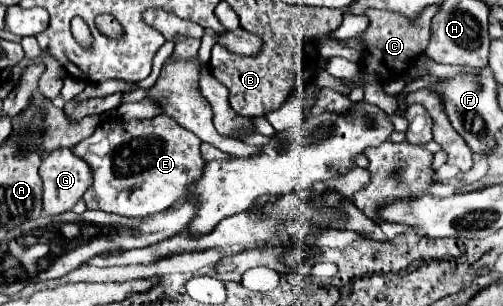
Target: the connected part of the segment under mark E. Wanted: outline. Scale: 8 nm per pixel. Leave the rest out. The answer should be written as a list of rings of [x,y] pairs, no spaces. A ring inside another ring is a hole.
[[[166,114],[154,116],[150,120],[100,122],[92,136],[74,146],[74,154],[90,162],[92,168],[92,186],[84,192],[86,206],[90,210],[104,210],[120,216],[150,216],[170,208],[174,202],[184,200],[188,196],[188,188],[202,178],[206,160],[202,158],[200,146],[202,140],[198,136],[192,136],[190,130],[186,130]]]

